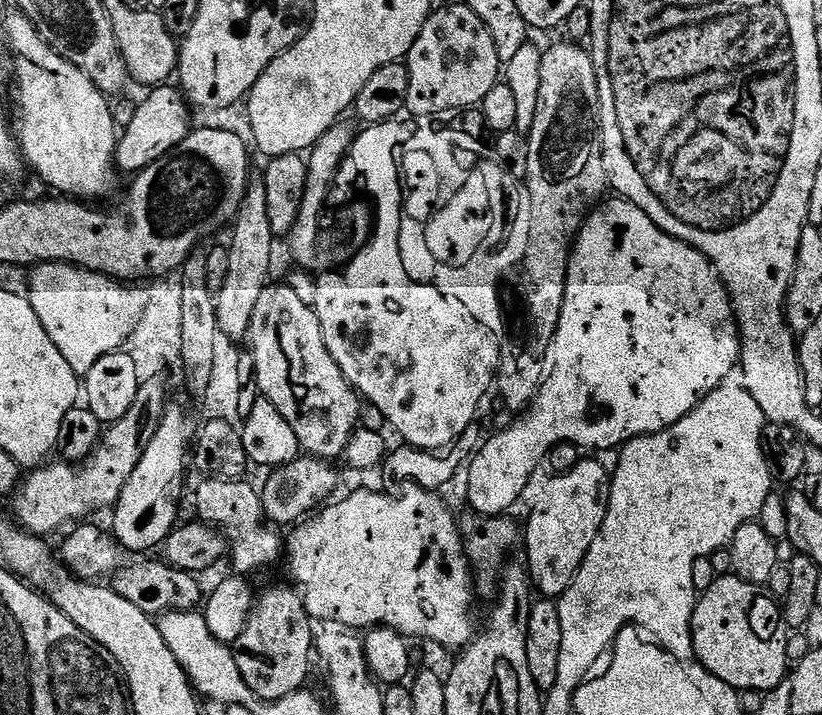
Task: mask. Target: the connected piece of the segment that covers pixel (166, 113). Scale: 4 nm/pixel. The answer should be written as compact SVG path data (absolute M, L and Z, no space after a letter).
M156 86L152 92L140 104L140 109L132 116L132 121L128 124L128 129L123 129L116 146L115 163L119 171L139 174L145 168L150 167L154 162L158 162L188 137L188 133L193 131L192 124L193 109L190 107L185 95L176 86Z

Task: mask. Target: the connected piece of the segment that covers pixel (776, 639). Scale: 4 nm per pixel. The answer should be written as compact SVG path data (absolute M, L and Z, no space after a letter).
M727 574L728 576L720 576L708 589L703 589L702 595L696 601L696 613L692 616L692 645L696 651L696 657L700 659L700 665L710 674L714 674L718 678L722 678L722 682L726 682L730 687L735 688L737 692L744 693L746 691L756 691L767 694L775 690L781 683L786 680L790 672L788 663L788 637L790 629L784 622L784 614L781 605L761 585L751 584L742 579L741 576L735 574Z

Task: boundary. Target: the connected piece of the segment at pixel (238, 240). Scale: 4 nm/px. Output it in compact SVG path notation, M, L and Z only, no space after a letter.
M263 175L249 179L247 196L234 222L234 236L230 243L230 271L223 288L216 294L216 316L219 333L229 341L240 342L249 335L254 309L262 298L262 292L271 283L276 237L267 213L266 188Z

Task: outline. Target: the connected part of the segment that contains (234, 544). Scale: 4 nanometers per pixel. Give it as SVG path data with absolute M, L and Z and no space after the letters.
M209 479L204 483L208 484L202 485L196 492L199 519L227 535L230 541L230 561L236 567L233 569L240 574L249 574L248 572L256 572L267 564L276 564L279 560L281 563L282 536L280 540L276 533L279 531L266 523L261 493L244 484L248 482Z

